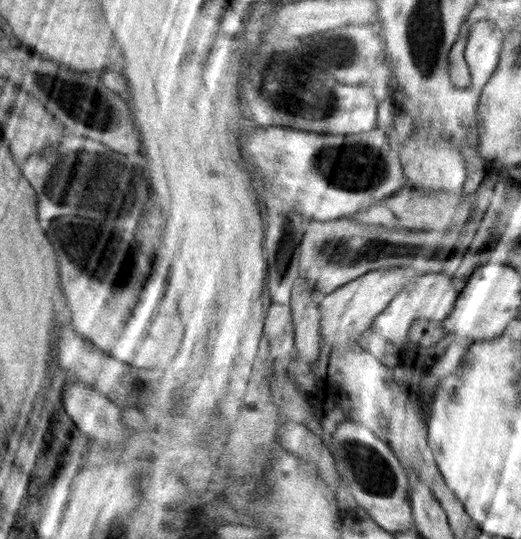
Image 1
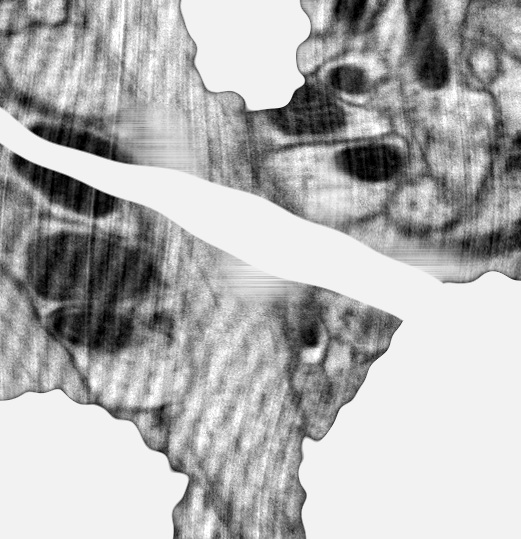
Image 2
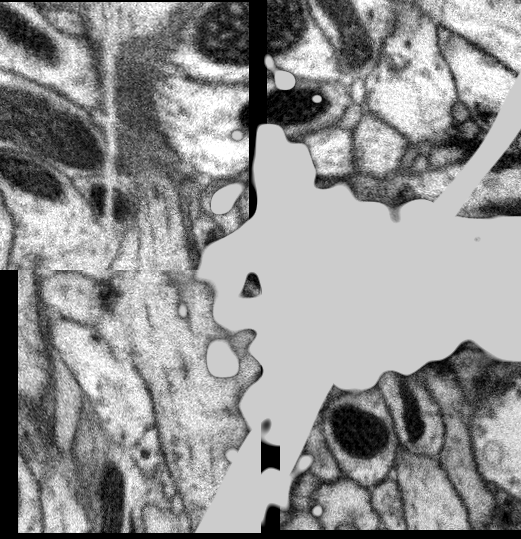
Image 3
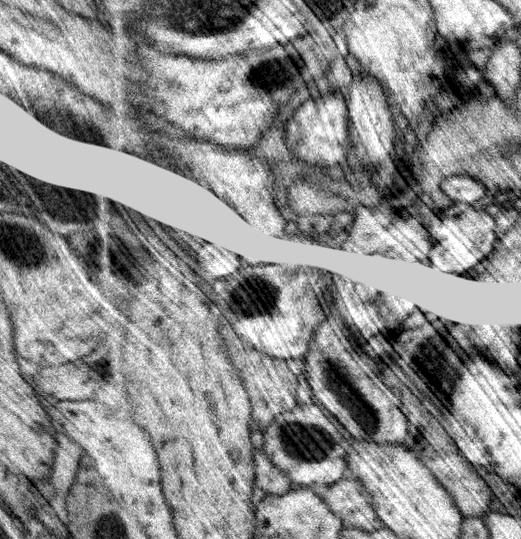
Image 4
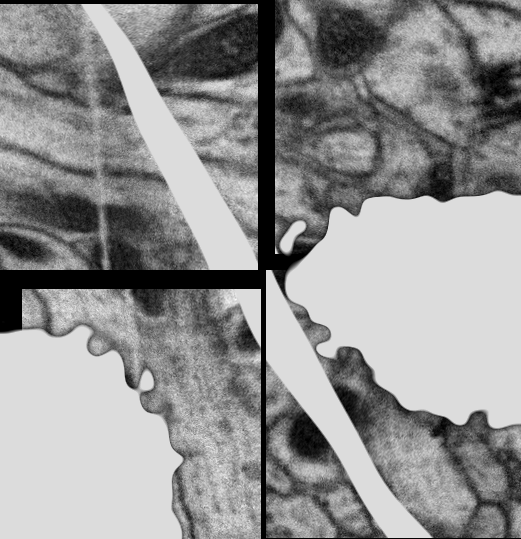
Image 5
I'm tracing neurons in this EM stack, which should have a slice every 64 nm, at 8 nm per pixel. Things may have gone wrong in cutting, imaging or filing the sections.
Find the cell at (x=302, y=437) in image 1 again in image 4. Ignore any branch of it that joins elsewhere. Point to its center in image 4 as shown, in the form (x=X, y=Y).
(x=269, y=477)

